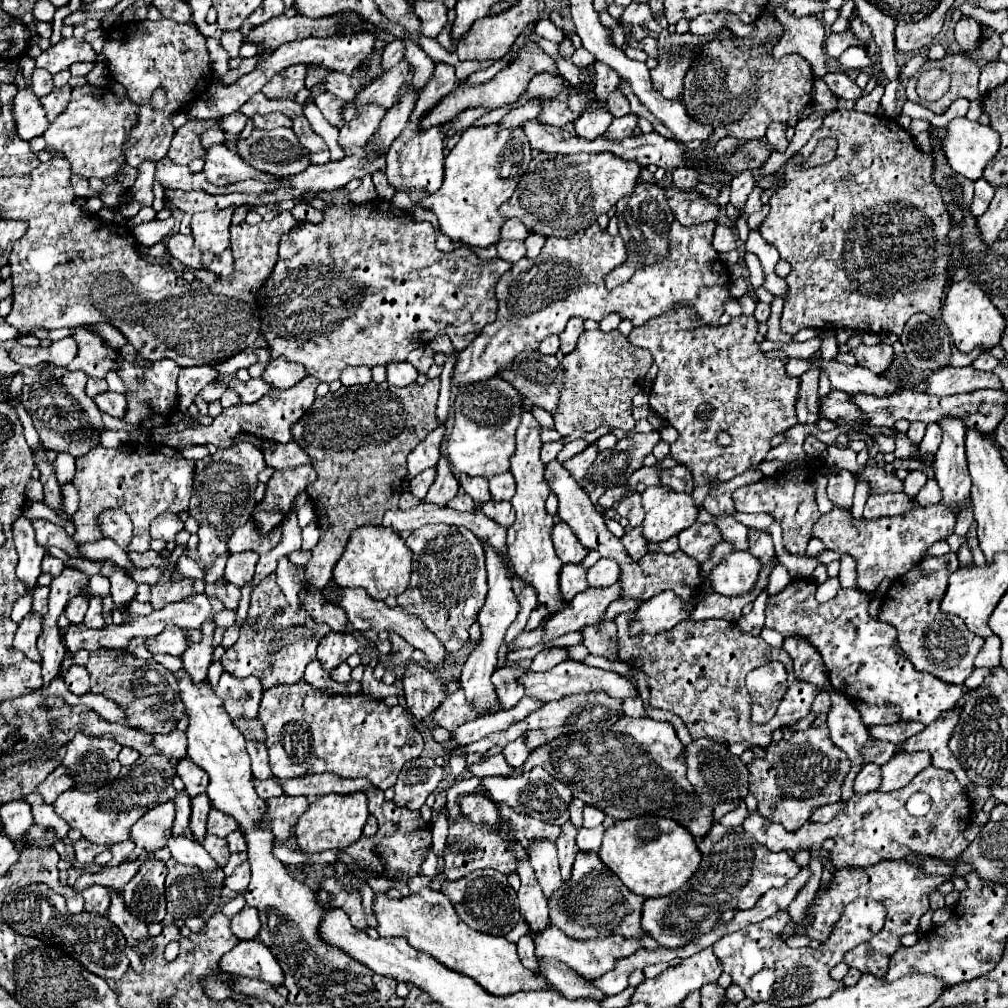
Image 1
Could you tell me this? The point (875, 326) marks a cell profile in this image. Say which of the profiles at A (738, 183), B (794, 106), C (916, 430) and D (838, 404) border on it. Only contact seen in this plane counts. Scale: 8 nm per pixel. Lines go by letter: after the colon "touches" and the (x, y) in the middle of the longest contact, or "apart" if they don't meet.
A: touches (752, 175)
B: touches (750, 139)
C: apart
D: apart

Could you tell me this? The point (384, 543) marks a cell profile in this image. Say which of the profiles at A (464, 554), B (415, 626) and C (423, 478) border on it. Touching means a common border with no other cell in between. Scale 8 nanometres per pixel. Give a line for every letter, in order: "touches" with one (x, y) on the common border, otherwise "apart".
A: touches (410, 568)
B: touches (364, 590)
C: apart

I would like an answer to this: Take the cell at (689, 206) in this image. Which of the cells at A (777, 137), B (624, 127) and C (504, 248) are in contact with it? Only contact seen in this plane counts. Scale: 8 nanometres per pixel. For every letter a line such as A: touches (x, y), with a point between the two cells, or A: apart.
A: apart
B: apart
C: apart

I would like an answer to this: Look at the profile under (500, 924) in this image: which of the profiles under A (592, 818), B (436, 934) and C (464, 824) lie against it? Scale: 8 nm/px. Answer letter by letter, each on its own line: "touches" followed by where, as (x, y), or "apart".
A: apart
B: touches (464, 921)
C: touches (478, 869)

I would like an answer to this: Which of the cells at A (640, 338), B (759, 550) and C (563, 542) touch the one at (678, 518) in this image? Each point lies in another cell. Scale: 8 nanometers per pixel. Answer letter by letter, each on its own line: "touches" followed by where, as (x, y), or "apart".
A: touches (693, 501)
B: apart
C: apart

